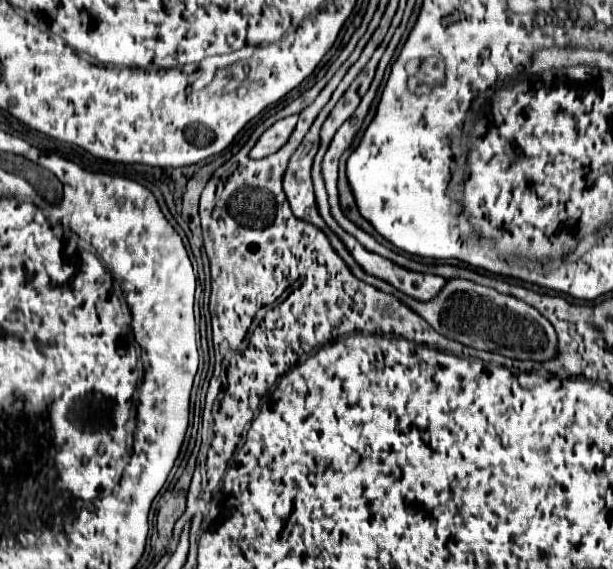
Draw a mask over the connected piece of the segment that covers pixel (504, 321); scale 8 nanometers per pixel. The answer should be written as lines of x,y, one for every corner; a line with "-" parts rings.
369,273
363,275
363,281
369,285
375,285
377,289
383,289
385,293
393,293
397,299
401,299
405,305
409,305
415,313
419,313
437,333
445,335
447,339
455,339
463,345
501,353
511,359
535,359
535,361
549,361
557,353
557,337
551,323
539,315
537,309
527,305
525,301
495,291
493,287
485,287
481,283
453,277
445,281
445,287
439,291
437,297
429,301
417,301
413,297
407,297
405,293
399,293
393,285
387,281
383,283
379,277
373,277

